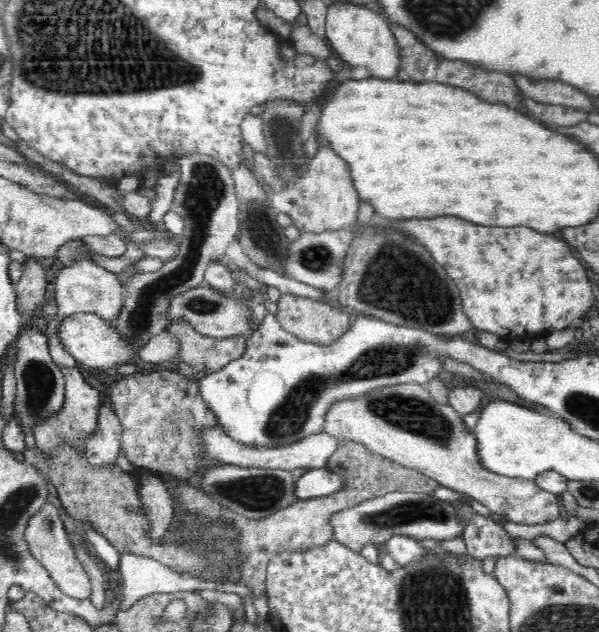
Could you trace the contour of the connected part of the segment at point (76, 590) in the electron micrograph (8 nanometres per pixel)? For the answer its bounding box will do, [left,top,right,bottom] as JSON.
[24,503,92,600]

